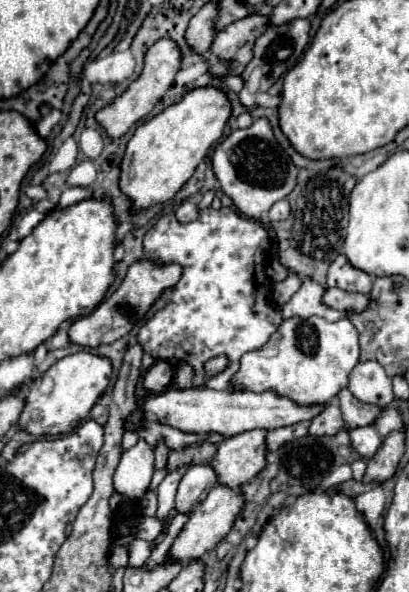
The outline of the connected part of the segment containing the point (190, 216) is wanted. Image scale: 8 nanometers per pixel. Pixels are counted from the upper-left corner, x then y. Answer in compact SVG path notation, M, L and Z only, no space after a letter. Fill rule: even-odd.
M188 199L188 201L184 201L178 209L176 209L176 217L178 217L178 221L182 221L182 223L188 223L188 221L194 221L196 217L200 215L200 209L198 209L198 203L194 203L192 199Z

